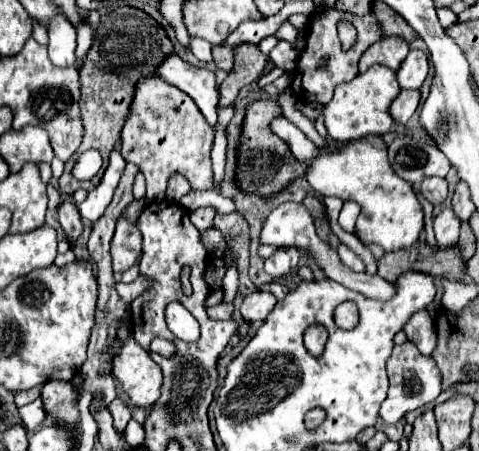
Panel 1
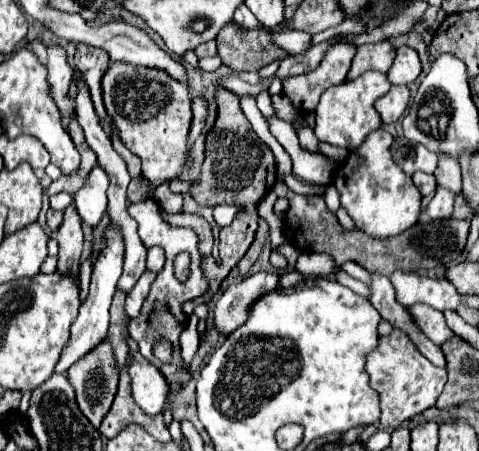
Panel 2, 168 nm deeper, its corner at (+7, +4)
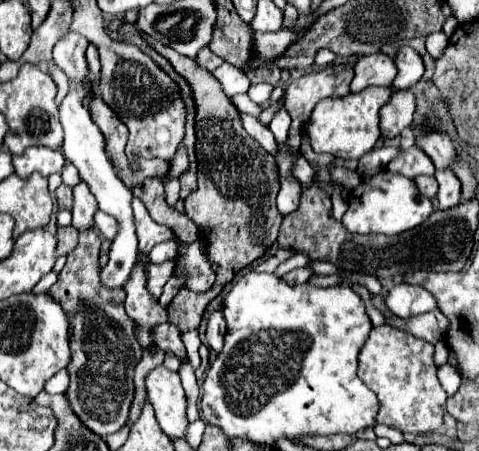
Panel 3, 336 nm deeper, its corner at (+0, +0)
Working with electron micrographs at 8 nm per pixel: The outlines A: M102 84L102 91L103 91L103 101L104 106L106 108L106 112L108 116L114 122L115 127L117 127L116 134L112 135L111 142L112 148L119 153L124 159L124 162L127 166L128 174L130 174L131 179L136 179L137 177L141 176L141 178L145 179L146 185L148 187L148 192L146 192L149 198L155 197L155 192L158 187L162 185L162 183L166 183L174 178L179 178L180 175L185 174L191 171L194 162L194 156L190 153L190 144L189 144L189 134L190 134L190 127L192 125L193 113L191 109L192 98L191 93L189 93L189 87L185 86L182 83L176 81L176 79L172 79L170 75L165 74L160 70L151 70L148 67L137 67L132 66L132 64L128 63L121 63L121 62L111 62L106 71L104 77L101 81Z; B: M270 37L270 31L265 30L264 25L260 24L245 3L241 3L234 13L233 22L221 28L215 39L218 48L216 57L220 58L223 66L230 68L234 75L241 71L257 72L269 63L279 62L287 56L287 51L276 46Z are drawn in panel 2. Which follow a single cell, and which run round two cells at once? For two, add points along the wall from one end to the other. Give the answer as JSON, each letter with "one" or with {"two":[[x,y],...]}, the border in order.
{"A":{"two":[[116,132],[119,140],[140,160],[141,175]]},"B":{"two":[[233,22],[247,30],[264,30]]}}

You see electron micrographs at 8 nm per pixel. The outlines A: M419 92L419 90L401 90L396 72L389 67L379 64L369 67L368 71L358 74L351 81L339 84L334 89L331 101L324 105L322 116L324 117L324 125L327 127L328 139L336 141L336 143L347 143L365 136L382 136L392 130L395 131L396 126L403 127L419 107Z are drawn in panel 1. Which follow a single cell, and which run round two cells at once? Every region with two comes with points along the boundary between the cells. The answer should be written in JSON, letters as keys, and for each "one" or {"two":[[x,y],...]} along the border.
{"A":{"two":[[401,90],[388,106],[388,112],[395,126]]}}

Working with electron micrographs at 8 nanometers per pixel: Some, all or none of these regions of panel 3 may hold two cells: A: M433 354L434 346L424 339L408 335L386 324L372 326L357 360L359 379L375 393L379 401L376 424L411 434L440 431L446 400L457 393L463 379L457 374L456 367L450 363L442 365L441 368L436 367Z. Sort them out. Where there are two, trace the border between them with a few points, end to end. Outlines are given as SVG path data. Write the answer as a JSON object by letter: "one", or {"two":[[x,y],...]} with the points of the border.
{"A":{"two":[[438,368],[436,374],[440,386],[448,397]]}}

